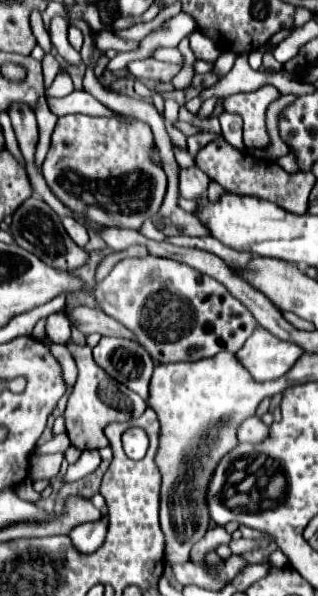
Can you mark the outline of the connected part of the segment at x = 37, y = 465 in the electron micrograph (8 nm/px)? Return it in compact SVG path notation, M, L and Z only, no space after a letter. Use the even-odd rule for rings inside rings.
M65 453L31 457L29 459L29 477L33 481L37 481L37 479L53 479L59 473L59 467L63 463L63 457L65 457Z

